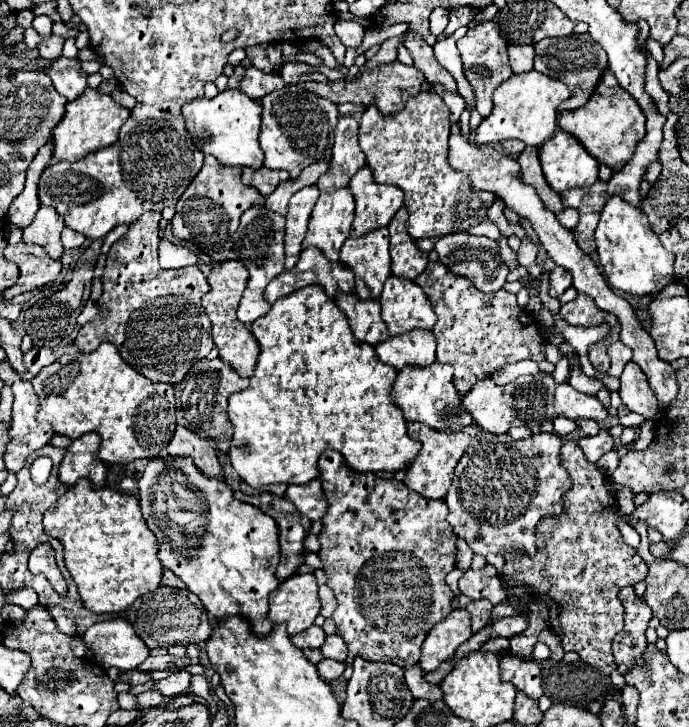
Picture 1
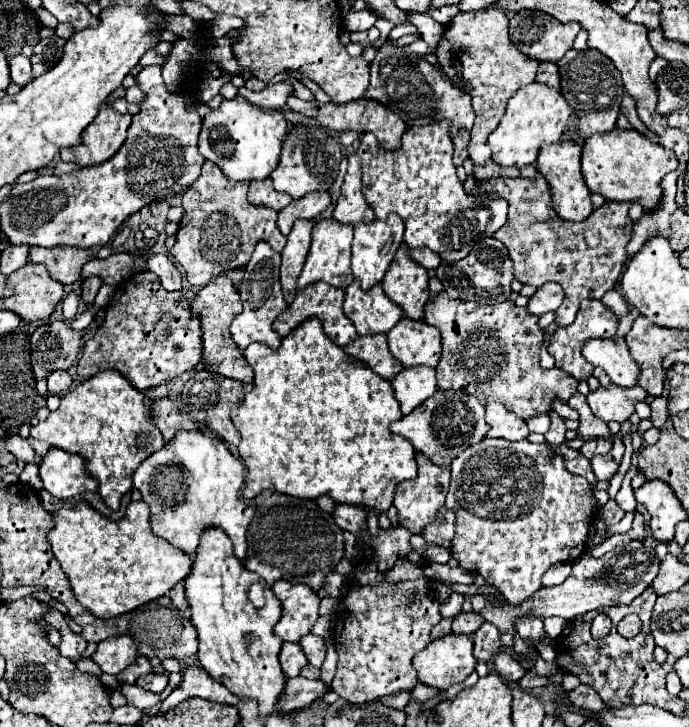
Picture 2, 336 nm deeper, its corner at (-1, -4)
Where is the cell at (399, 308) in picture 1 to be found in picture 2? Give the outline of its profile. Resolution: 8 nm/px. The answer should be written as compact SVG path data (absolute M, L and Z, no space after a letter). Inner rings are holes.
M402 318L388 332L388 346L390 346L392 356L396 360L400 360L404 368L410 368L410 366L436 368L438 366L438 360L440 360L440 332L426 322L416 322L416 320L410 320L410 318Z

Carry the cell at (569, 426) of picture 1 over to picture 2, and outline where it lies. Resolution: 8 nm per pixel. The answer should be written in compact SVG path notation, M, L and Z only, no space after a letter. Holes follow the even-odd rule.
M554 412L550 414L550 420L552 420L552 426L546 432L546 442L550 442L550 444L562 444L564 442L564 432L566 432L564 420L560 420L560 416L554 414Z

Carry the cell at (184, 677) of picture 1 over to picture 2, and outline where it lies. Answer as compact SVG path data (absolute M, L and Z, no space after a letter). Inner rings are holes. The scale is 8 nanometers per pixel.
M124 684L124 686L120 688L120 692L126 696L128 704L136 706L138 710L152 708L152 706L156 706L156 702L160 700L160 698L158 698L158 694L154 694L154 692L148 692L148 690L144 690L144 688L136 686L136 684L134 684L134 686L130 686L130 684Z

